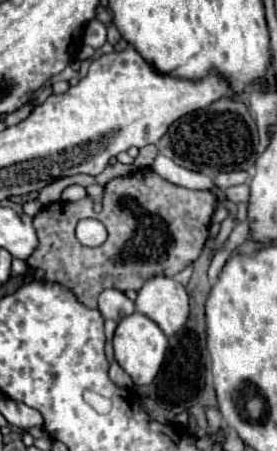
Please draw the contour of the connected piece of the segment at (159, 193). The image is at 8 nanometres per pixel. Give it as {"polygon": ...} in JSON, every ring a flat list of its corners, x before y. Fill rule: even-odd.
{"polygon":[[139,169,127,179,119,177,105,185,103,209,99,213,93,211,89,197,75,203,57,201,43,207,41,213,33,219,39,245,27,259,27,265,41,267,47,281,65,285,85,307,95,309,99,293,107,287,115,287,119,291,137,291,141,289,141,285,145,285,145,281,149,281,149,277,173,277,189,263,193,263,205,245,213,207,213,193,189,191,163,181,151,169],[85,217,93,217,107,227,109,237,103,245,85,247,77,241,75,225]]}

